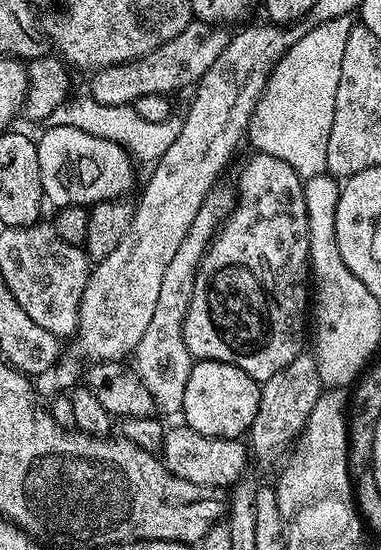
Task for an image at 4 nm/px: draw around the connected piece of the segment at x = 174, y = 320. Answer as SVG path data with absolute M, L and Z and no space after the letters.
M212 189L201 201L201 209L197 209L197 217L193 217L193 225L189 233L185 233L185 241L169 261L165 269L165 277L161 280L161 294L157 297L157 306L153 309L153 318L149 321L149 329L145 329L145 337L136 345L133 352L133 369L139 379L149 389L154 398L156 408L169 415L180 414L183 410L185 385L188 384L189 374L195 364L195 360L185 345L183 326L185 325L185 313L189 309L189 301L193 297L193 285L199 272L199 263L203 255L210 247L211 242L219 233L228 215L231 214L236 196L230 190L219 191Z

